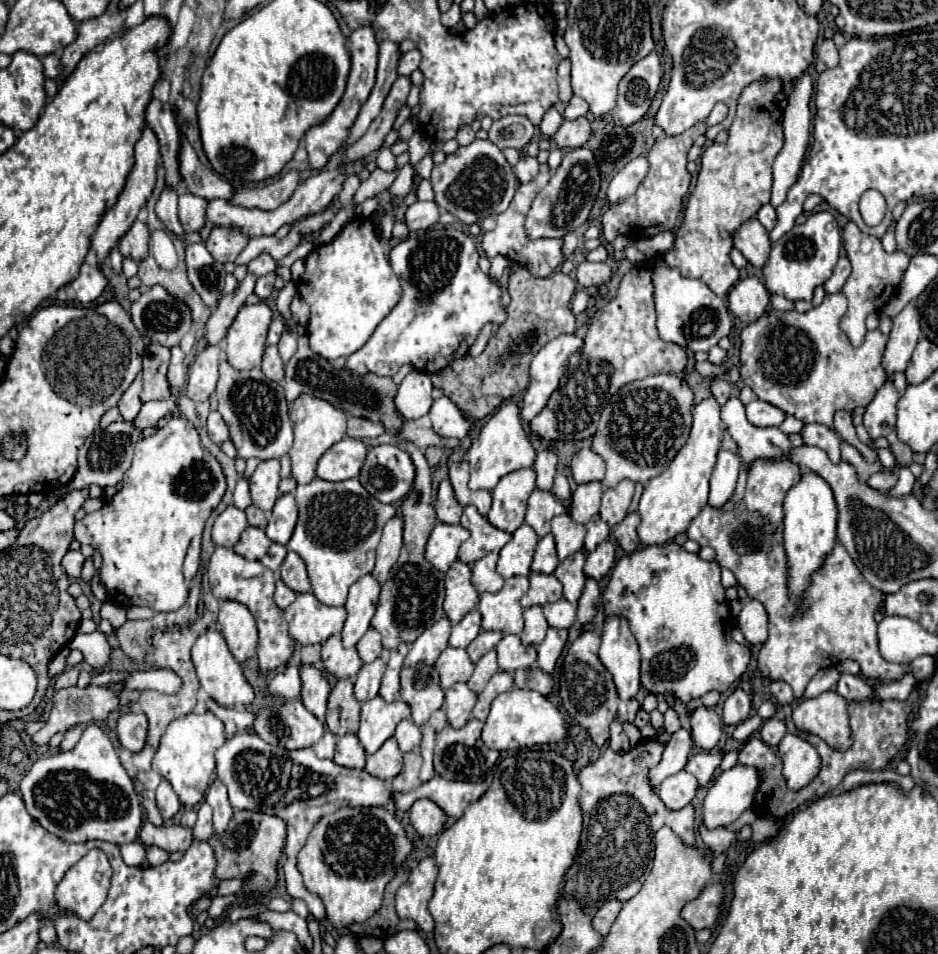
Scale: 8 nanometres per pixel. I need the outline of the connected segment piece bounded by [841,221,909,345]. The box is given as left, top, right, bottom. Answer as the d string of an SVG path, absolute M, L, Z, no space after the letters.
M849 221L843 229L843 247L847 251L847 257L849 257L851 265L853 265L853 271L851 271L847 283L841 289L841 293L849 301L847 313L841 319L841 329L847 335L847 339L851 341L851 345L853 343L861 345L863 337L865 337L865 331L867 331L865 329L865 319L871 313L871 307L881 309L895 295L895 291L897 291L897 287L903 279L903 273L909 265L909 257L901 251L885 253L883 247L881 247L881 239L863 233L853 221Z

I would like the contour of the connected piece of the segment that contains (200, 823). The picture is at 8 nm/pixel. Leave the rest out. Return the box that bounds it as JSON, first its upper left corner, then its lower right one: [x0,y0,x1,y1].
[193,801,213,841]

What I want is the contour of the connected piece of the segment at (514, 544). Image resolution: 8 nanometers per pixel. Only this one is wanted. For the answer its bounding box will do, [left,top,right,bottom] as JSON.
[497,525,539,577]

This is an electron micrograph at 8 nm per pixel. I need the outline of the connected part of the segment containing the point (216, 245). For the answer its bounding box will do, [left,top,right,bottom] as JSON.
[207,227,249,263]

